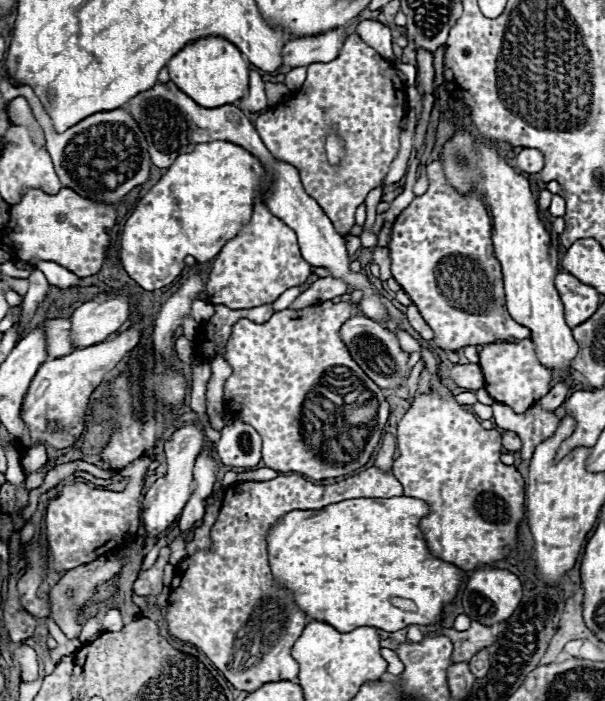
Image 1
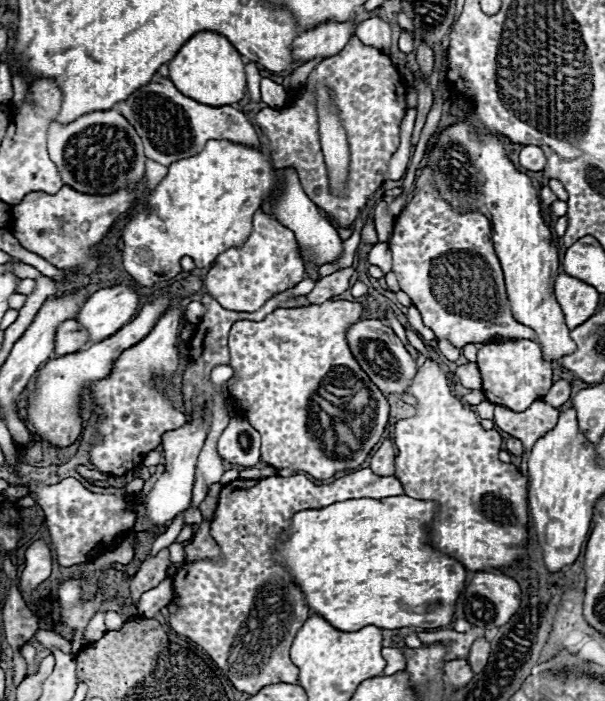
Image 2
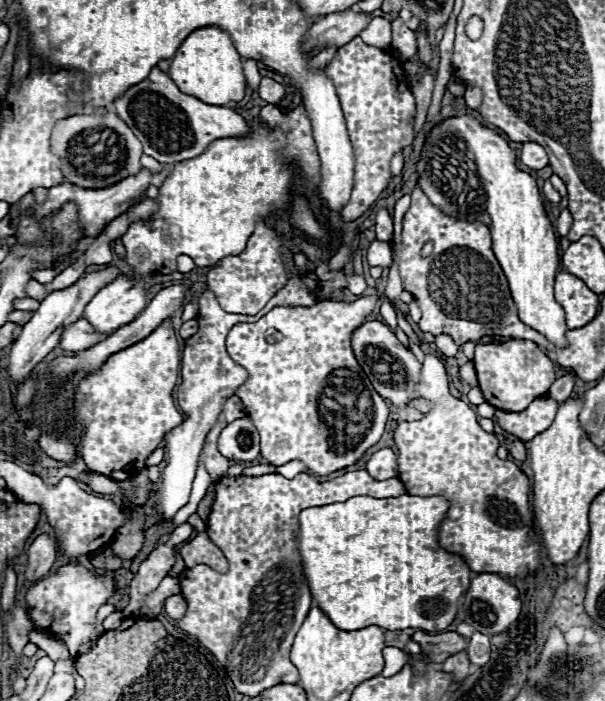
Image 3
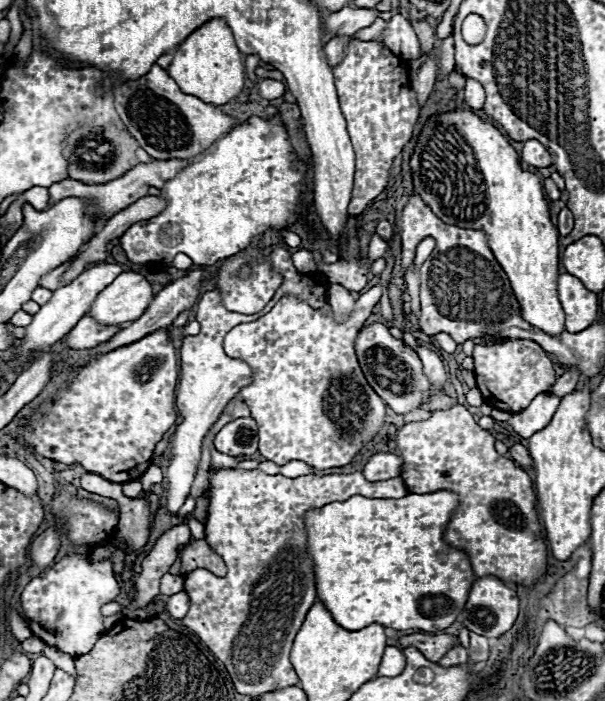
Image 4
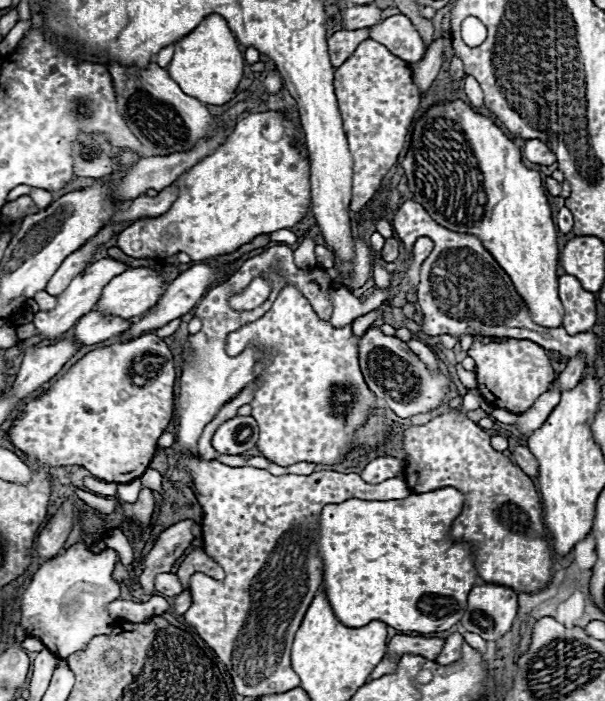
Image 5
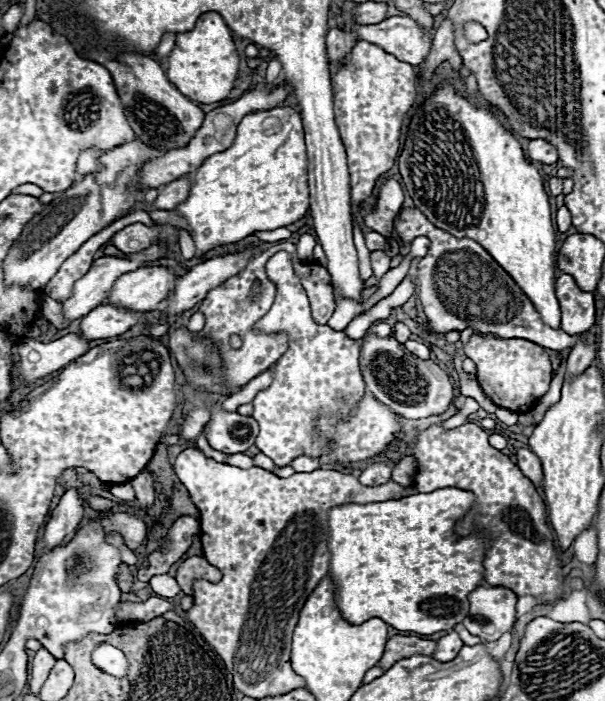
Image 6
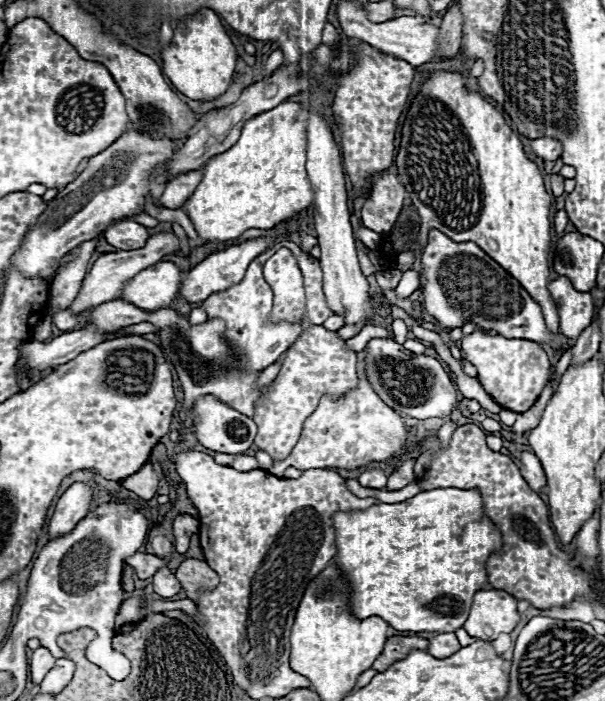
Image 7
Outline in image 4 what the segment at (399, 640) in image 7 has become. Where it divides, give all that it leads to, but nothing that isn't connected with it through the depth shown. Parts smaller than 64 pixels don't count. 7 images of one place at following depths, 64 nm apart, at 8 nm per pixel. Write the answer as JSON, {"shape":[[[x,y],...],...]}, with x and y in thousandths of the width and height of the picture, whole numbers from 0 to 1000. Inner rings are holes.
{"shape":[[[678,904],[661,913],[661,924],[688,922],[711,944],[727,944],[731,936],[757,919],[757,907],[750,904],[727,904],[727,907],[711,907],[711,904]]]}

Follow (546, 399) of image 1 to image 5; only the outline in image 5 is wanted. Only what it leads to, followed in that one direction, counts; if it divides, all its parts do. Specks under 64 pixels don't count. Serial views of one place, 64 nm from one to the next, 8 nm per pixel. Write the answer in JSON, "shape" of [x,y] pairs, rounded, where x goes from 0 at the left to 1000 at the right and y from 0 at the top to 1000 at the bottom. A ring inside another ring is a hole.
{"shape":[[[952,508],[949,514],[942,514],[939,522],[936,522],[936,528],[926,531],[926,536],[922,536],[922,556],[926,556],[926,559],[945,556],[945,553],[962,542],[965,528],[969,528],[965,508]]]}

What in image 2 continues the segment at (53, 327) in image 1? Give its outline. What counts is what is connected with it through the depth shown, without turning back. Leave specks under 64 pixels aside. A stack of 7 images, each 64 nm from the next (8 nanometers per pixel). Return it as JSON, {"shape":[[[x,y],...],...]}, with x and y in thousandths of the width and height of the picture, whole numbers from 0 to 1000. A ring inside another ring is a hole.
{"shape":[[[106,456],[89,476],[89,502],[96,508],[119,505],[145,494],[142,474],[136,474],[136,465],[126,456]]]}

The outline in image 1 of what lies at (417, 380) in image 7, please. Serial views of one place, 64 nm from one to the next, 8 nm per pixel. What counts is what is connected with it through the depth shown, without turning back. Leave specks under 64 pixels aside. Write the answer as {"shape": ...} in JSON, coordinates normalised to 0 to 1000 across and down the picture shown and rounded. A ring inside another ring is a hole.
{"shape":[[[588,448],[582,454],[575,454],[569,459],[565,476],[562,476],[565,488],[575,494],[582,511],[592,516],[592,522],[628,551],[628,553],[658,553],[668,545],[671,536],[671,525],[674,525],[674,505],[664,502],[658,482],[651,474],[645,474],[641,468],[635,468],[631,462]]]}

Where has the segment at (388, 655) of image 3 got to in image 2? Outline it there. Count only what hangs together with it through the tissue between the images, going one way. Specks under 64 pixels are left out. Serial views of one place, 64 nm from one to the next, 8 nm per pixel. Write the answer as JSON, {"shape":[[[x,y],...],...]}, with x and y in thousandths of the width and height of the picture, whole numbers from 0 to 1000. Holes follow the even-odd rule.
{"shape":[[[631,924],[631,936],[641,944],[641,950],[635,956],[635,964],[648,964],[648,961],[668,956],[671,944],[668,944],[668,936],[664,936],[664,930],[658,924]]]}

